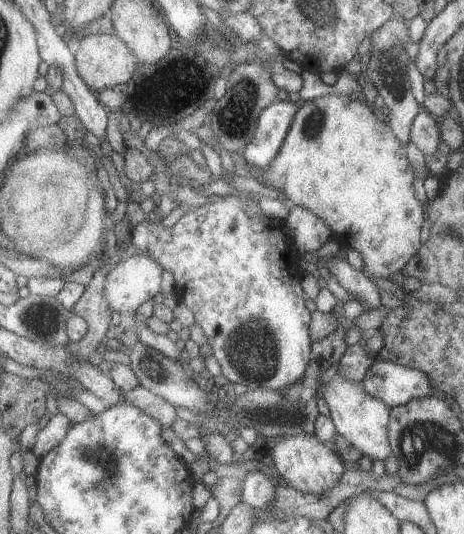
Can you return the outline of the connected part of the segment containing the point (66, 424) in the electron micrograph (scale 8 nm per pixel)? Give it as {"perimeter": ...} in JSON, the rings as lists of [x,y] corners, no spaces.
{"perimeter":[[[59,412],[50,419],[43,430],[36,435],[35,447],[32,453],[42,459],[48,452],[56,449],[65,439],[70,428],[75,424],[73,419]]]}

